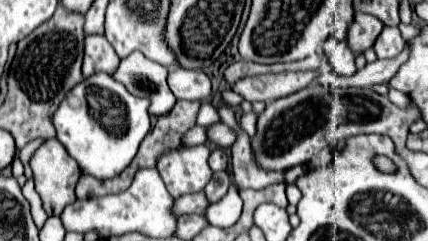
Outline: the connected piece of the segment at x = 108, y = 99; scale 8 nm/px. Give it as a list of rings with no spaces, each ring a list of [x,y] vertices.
[[[94,74],[92,78],[74,86],[54,112],[52,122],[58,132],[56,138],[78,162],[82,174],[90,174],[100,180],[112,180],[128,168],[128,162],[132,162],[140,142],[150,130],[148,106],[148,98],[130,94],[112,76]]]

